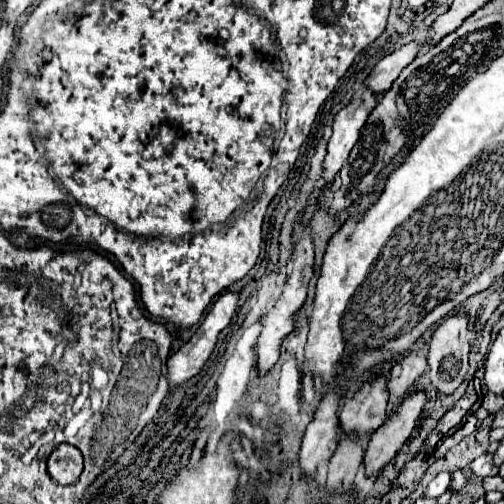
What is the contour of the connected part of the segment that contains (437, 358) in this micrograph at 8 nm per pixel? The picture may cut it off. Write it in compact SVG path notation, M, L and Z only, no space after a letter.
M458 310L456 314L446 316L438 328L434 330L430 350L428 350L428 364L430 364L430 378L436 388L444 394L452 394L464 380L464 374L468 372L468 312Z

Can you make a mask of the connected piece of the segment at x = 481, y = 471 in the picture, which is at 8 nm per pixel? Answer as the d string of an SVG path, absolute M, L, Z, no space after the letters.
M490 452L474 458L474 462L472 462L472 474L476 474L476 476L496 476L498 474L498 468L494 466Z

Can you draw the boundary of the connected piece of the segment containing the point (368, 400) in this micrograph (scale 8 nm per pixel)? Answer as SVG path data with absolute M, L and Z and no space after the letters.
M378 376L360 386L360 390L342 404L338 416L344 432L358 432L360 436L370 434L382 426L388 408L386 378Z

